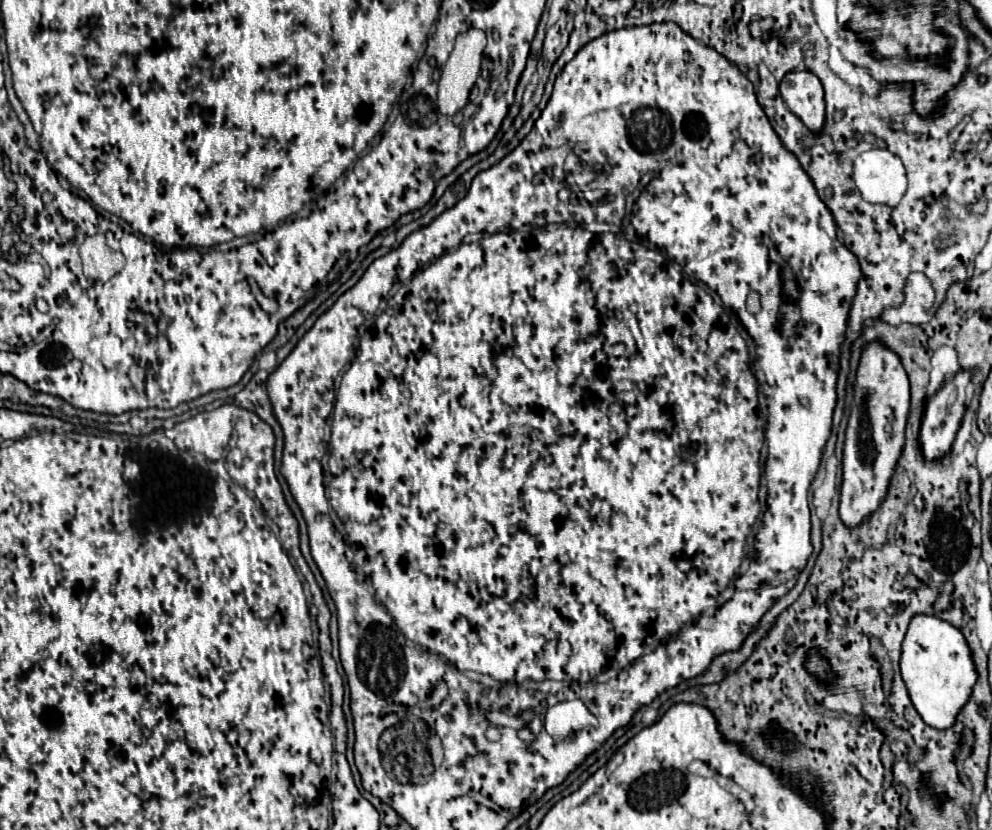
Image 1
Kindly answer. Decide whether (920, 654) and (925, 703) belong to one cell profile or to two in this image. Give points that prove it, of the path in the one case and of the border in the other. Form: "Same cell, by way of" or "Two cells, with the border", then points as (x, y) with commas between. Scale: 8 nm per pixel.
Same cell, by way of (926, 679)

